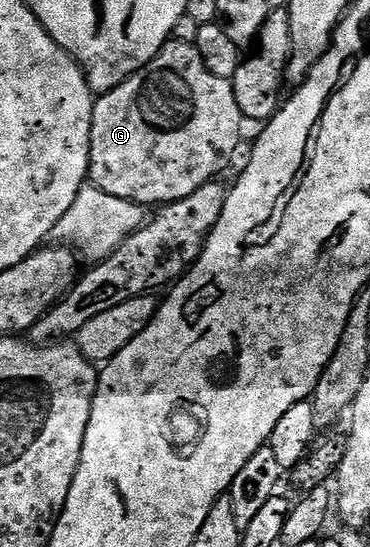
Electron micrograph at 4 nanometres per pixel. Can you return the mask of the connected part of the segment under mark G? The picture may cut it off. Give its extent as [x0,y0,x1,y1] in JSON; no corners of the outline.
[89,38,245,206]

